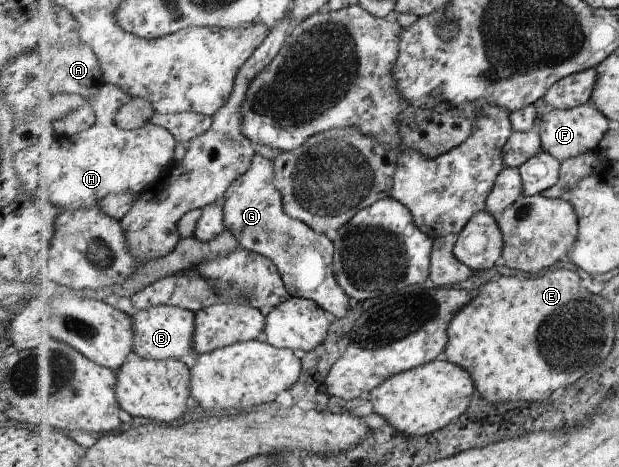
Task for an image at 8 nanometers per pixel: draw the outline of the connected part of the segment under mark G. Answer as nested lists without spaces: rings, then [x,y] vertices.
[[[261,154],[254,156],[254,162],[245,175],[237,179],[227,191],[226,198],[221,202],[224,208],[225,230],[230,230],[240,240],[243,248],[274,260],[280,270],[284,283],[292,297],[313,299],[327,310],[334,318],[345,316],[349,306],[354,303],[345,289],[338,283],[334,273],[334,241],[324,233],[317,232],[302,220],[289,216],[284,209],[282,196],[275,184],[275,164],[263,158]]]

